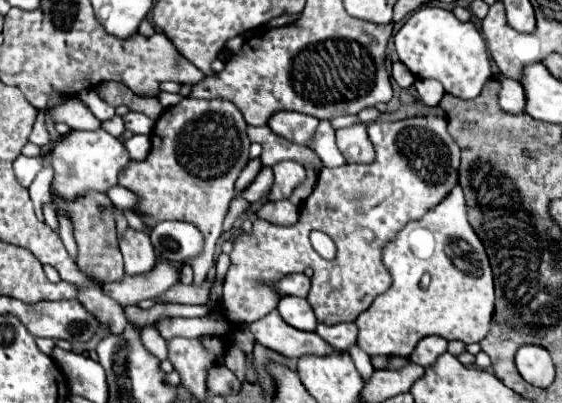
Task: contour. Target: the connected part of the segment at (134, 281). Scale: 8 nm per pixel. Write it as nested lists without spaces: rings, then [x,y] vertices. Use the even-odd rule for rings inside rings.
[[[159,260],[150,272],[136,274],[136,276],[124,274],[122,280],[110,282],[102,288],[120,306],[128,306],[128,304],[138,304],[140,300],[156,298],[164,294],[178,280],[180,280],[180,272],[177,267],[165,260]]]

